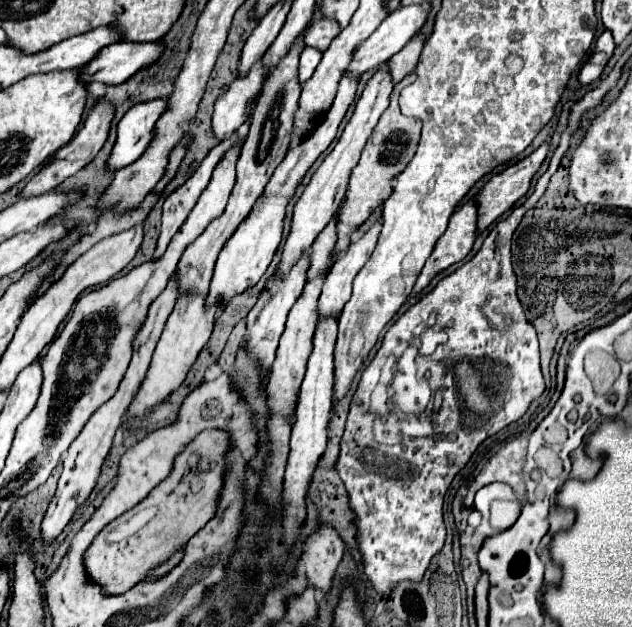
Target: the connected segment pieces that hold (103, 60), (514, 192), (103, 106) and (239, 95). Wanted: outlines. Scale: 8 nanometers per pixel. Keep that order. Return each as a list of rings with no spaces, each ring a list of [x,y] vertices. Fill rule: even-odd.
[[[118,42],[114,46],[106,46],[90,66],[80,68],[82,82],[104,82],[108,86],[116,86],[126,82],[138,70],[144,70],[156,64],[162,56],[164,42]]]
[[[544,142],[538,150],[534,150],[530,156],[514,162],[512,166],[504,168],[502,172],[494,174],[484,188],[474,196],[474,204],[478,210],[478,222],[476,222],[476,234],[486,230],[498,216],[502,216],[506,210],[514,206],[516,200],[520,200],[528,188],[530,180],[540,168],[540,164],[546,158],[548,142]]]
[[[96,102],[94,104],[94,108],[92,108],[92,112],[88,114],[88,118],[86,118],[86,122],[82,124],[82,128],[74,134],[74,138],[68,142],[68,144],[64,144],[54,156],[52,156],[52,160],[48,162],[48,164],[44,164],[42,168],[40,168],[40,172],[26,184],[26,188],[22,190],[22,196],[38,196],[38,194],[46,194],[46,192],[50,192],[50,190],[54,190],[58,184],[62,184],[66,178],[70,178],[72,174],[76,174],[78,170],[82,170],[98,152],[100,152],[100,148],[104,146],[104,142],[106,142],[106,138],[108,138],[108,132],[110,132],[110,122],[112,122],[112,118],[114,118],[114,104],[112,102]]]
[[[258,60],[246,76],[236,76],[226,94],[216,100],[212,126],[218,140],[232,136],[250,118],[252,104],[262,90],[262,80],[266,78],[266,74],[268,72],[264,62]]]

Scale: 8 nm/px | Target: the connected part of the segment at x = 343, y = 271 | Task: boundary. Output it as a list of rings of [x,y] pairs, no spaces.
[[[378,218],[372,224],[372,228],[362,238],[352,242],[348,252],[334,262],[320,294],[320,302],[318,302],[320,318],[338,316],[342,312],[342,306],[350,300],[352,294],[352,280],[366,264],[366,258],[370,258],[370,254],[374,252],[380,228],[382,228],[382,220]]]

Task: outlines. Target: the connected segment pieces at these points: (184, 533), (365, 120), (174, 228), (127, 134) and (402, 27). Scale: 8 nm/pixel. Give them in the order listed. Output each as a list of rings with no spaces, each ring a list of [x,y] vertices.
[[[204,430],[200,432],[174,460],[172,472],[132,510],[124,512],[120,518],[106,524],[100,534],[92,540],[90,548],[84,552],[84,570],[86,576],[102,588],[104,596],[124,594],[130,590],[136,582],[142,580],[142,574],[154,566],[154,562],[162,562],[178,542],[188,542],[210,518],[214,518],[218,510],[218,500],[224,488],[224,476],[226,476],[226,454],[232,450],[232,444],[228,440],[226,430]]]
[[[386,64],[380,66],[380,70],[374,74],[374,78],[368,82],[366,90],[362,92],[360,100],[356,102],[356,108],[354,108],[354,114],[350,118],[350,122],[346,124],[340,140],[336,142],[334,150],[324,158],[324,162],[318,166],[318,170],[314,172],[310,184],[306,186],[304,194],[300,196],[296,208],[294,208],[294,218],[292,218],[292,228],[290,228],[290,236],[286,240],[286,246],[284,246],[284,254],[282,254],[282,262],[278,266],[278,274],[286,274],[286,270],[290,266],[294,266],[294,262],[300,258],[302,250],[310,248],[314,238],[324,230],[324,226],[334,218],[336,210],[340,208],[342,204],[342,198],[346,194],[346,182],[348,182],[348,176],[352,172],[352,168],[356,166],[358,158],[360,158],[360,152],[366,144],[366,140],[370,138],[372,130],[376,128],[378,124],[378,118],[380,114],[386,110],[388,102],[390,102],[390,92],[392,92],[392,86],[390,86],[390,76],[386,74]]]
[[[246,122],[232,138],[220,142],[214,150],[210,150],[210,154],[204,158],[204,162],[200,164],[200,168],[194,172],[194,176],[190,178],[190,182],[186,182],[186,186],[180,186],[176,192],[172,192],[166,202],[164,202],[164,214],[162,214],[162,232],[158,238],[158,246],[154,252],[154,260],[162,258],[162,254],[166,252],[172,236],[180,230],[180,226],[186,222],[188,214],[192,212],[192,208],[196,206],[202,190],[206,188],[206,184],[210,182],[210,174],[214,170],[214,166],[218,164],[218,158],[222,158],[222,154],[226,152],[226,146],[232,146],[234,142],[238,142],[238,138],[246,138],[248,134],[248,124]]]
[[[158,98],[132,106],[118,124],[118,140],[110,156],[110,170],[136,162],[154,140],[154,126],[168,110],[168,98]]]
[[[424,2],[424,4],[402,6],[402,8],[394,10],[392,14],[388,14],[388,16],[382,20],[382,24],[374,30],[374,34],[372,34],[366,42],[362,42],[362,46],[358,46],[358,50],[354,52],[354,58],[352,58],[352,62],[350,62],[348,70],[346,70],[346,74],[358,74],[358,76],[362,76],[364,72],[372,70],[374,66],[380,66],[382,62],[388,62],[396,52],[400,52],[400,50],[408,44],[408,40],[410,40],[414,34],[420,32],[420,28],[424,26],[424,22],[426,22],[426,18],[428,18],[428,14],[430,14],[430,8],[432,8],[430,2]]]

